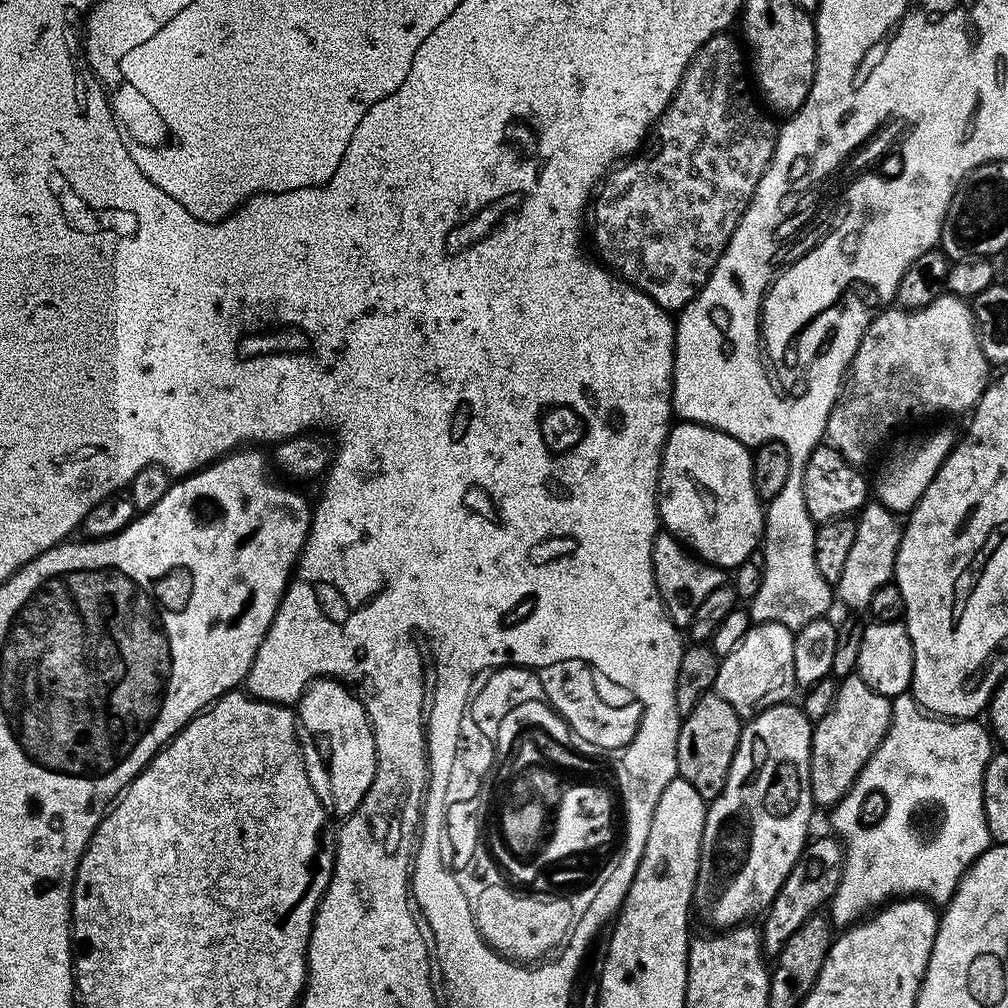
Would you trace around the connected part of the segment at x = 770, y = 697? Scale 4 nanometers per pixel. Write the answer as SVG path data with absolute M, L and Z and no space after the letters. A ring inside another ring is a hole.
M778 622L753 623L746 638L720 662L718 678L714 685L715 695L726 698L741 718L757 716L759 712L791 701L792 691L798 685L794 678L794 632Z

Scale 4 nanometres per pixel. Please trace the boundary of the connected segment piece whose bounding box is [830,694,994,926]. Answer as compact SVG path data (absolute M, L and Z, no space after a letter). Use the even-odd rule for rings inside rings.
M911 694L898 696L892 700L892 721L886 730L886 734L882 738L882 742L878 746L878 750L874 750L874 754L868 759L866 766L861 770L858 778L852 784L852 789L834 805L830 812L830 815L832 815L833 828L831 828L831 831L839 837L844 846L844 869L842 870L842 878L840 879L838 890L830 901L830 909L832 908L832 912L830 911L830 919L833 925L851 926L863 921L873 910L879 909L893 899L890 894L890 886L888 886L888 882L886 882L886 878L884 878L884 874L882 874L882 846L884 846L886 850L890 850L890 854L896 854L896 858L902 858L904 868L902 868L900 872L908 872L908 880L906 880L906 882L908 882L908 888L912 888L912 890L910 890L910 898L916 898L916 884L918 884L918 880L914 880L914 874L920 876L920 874L924 874L924 872L912 872L910 860L906 860L906 856L918 856L916 852L912 852L912 848L944 848L944 840L950 840L950 842L946 842L946 848L952 848L952 840L960 840L960 836L964 836L964 832L966 832L966 828L968 828L968 816L976 816L976 824L988 826L986 818L982 818L982 813L984 813L984 775L986 774L986 766L991 762L994 755L994 740L990 735L989 729L985 727L983 723L980 725L980 722L981 721L976 718L957 720L955 718L941 718L935 714L929 714L921 708L916 697ZM875 792L881 792L881 794L884 795L884 800L888 803L888 809L885 810L884 817L882 817L877 824L872 824L867 828L867 826L860 821L860 815L864 812L864 803L866 803ZM918 836L920 836L920 838L934 840L936 846L922 846Z

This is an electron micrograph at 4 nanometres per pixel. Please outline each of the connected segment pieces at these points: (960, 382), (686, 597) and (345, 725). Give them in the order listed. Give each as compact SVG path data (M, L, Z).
M943 295L925 308L906 309L888 306L873 315L862 342L848 367L840 399L832 408L826 433L827 443L837 448L846 462L864 463L887 442L895 428L923 416L940 416L943 412L971 413L990 383L990 365L982 354L980 333L969 301L958 296Z
M667 530L657 531L652 543L652 569L654 570L654 582L658 586L658 594L664 603L664 609L677 628L684 630L691 624L694 618L694 610L706 602L706 597L718 586L726 583L725 569L717 564L707 564L699 556L693 554L685 545L681 544L671 532Z
M317 678L300 695L298 724L316 739L324 755L324 764L328 767L328 792L332 795L331 811L335 815L337 812L340 818L352 816L376 777L376 743L362 702L347 684L335 678Z

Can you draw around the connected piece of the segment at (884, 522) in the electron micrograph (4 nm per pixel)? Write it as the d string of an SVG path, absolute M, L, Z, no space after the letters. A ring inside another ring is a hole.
M879 502L865 504L855 521L854 546L846 557L846 567L842 569L842 578L838 578L834 592L839 603L841 600L848 608L864 610L867 609L870 598L874 598L875 592L893 579L896 555L904 529L901 517Z

